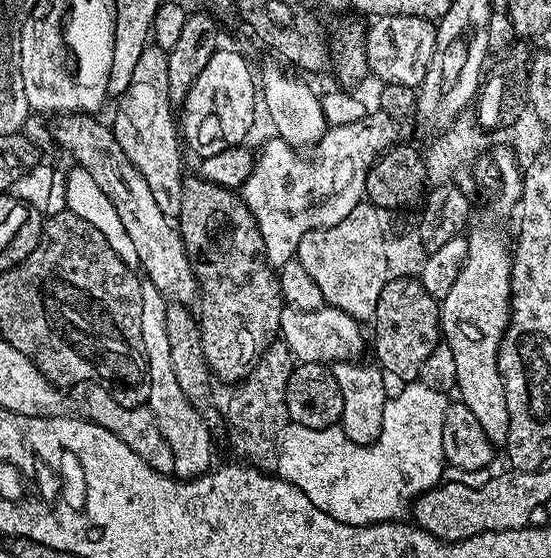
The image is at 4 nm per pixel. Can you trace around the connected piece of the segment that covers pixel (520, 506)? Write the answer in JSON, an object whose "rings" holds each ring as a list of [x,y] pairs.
{"rings":[[[521,472],[512,474],[505,481],[490,480],[476,488],[460,482],[445,481],[418,498],[414,506],[417,525],[444,541],[452,542],[484,534],[486,531],[525,529],[532,520],[525,512],[530,506],[522,491],[523,480],[527,475]]]}

